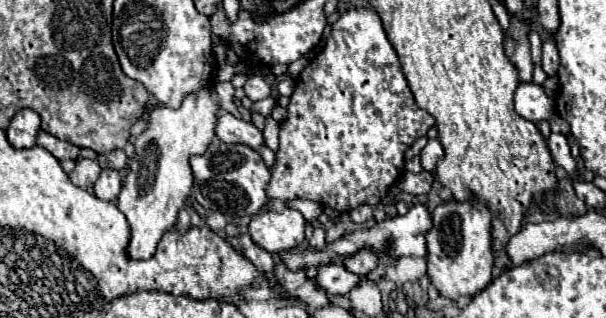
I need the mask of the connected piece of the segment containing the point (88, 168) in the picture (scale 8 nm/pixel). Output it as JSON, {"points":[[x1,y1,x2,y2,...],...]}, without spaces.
{"points":[[79,158,75,170,69,174,69,180,79,188,89,190,95,184,95,180,99,178,99,174,101,174,101,168,99,168,99,164,95,160]]}

